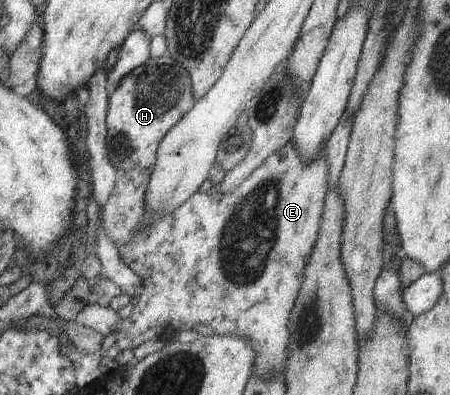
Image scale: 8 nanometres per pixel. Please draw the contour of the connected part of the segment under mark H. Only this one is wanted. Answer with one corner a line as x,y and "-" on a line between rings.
165,53
135,68
110,94
108,107
107,155
115,169
147,169
158,162
159,145
165,135
183,121
195,107
194,84
190,71

